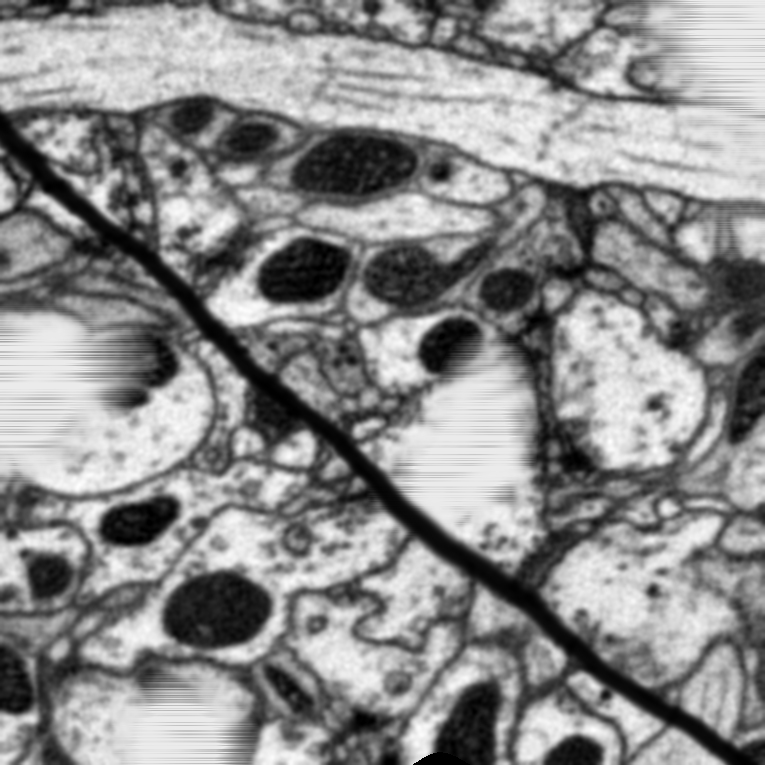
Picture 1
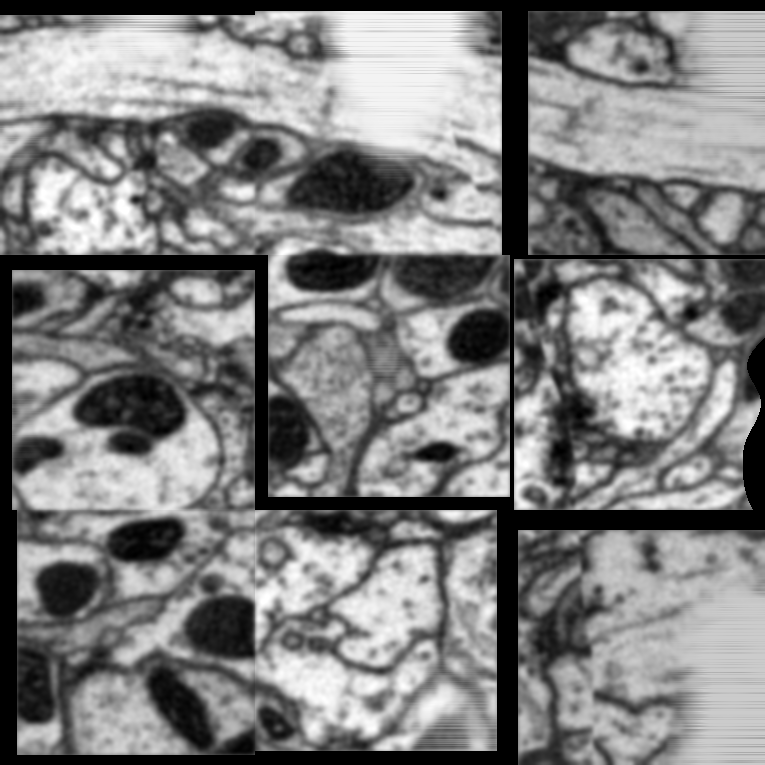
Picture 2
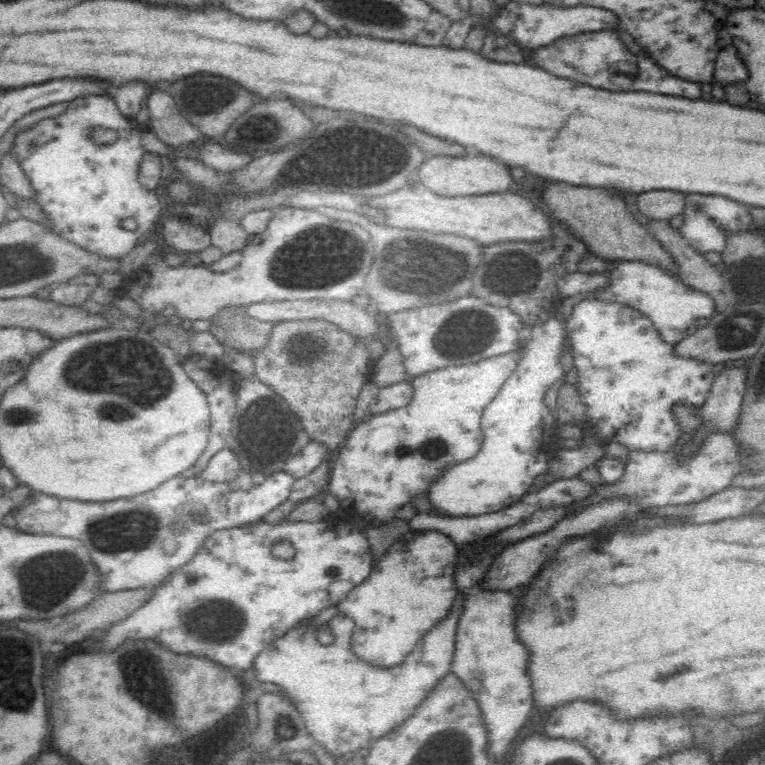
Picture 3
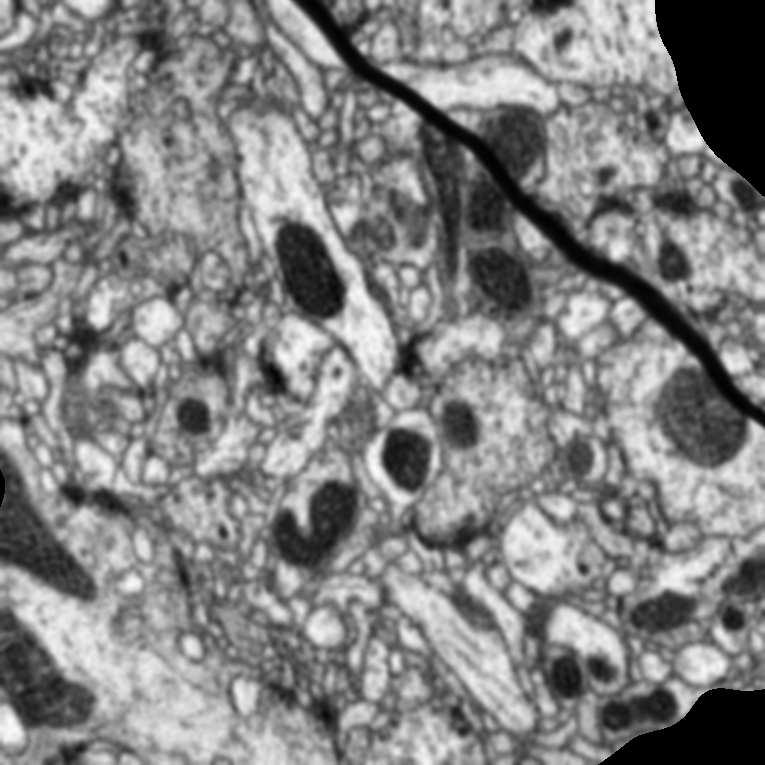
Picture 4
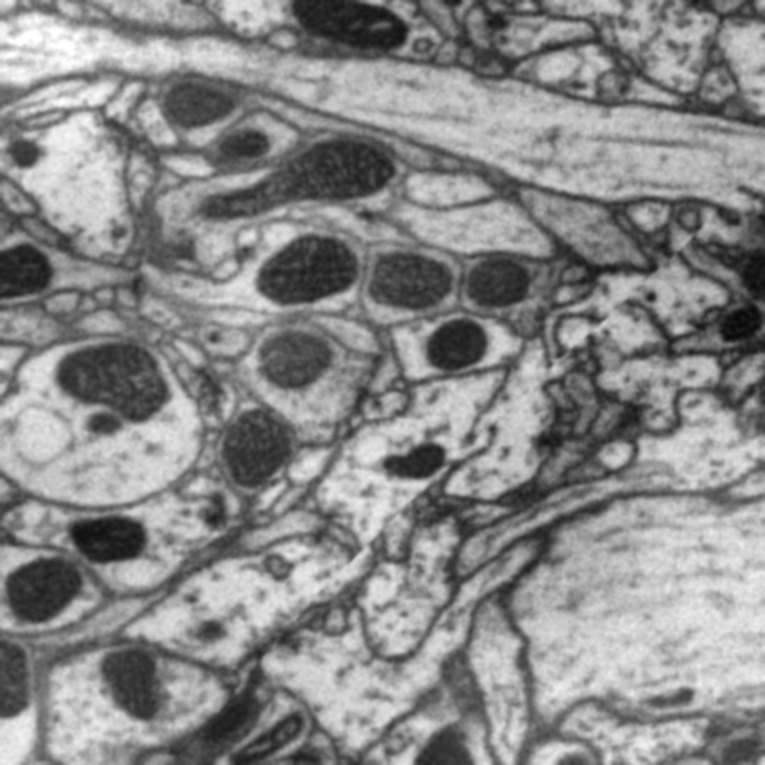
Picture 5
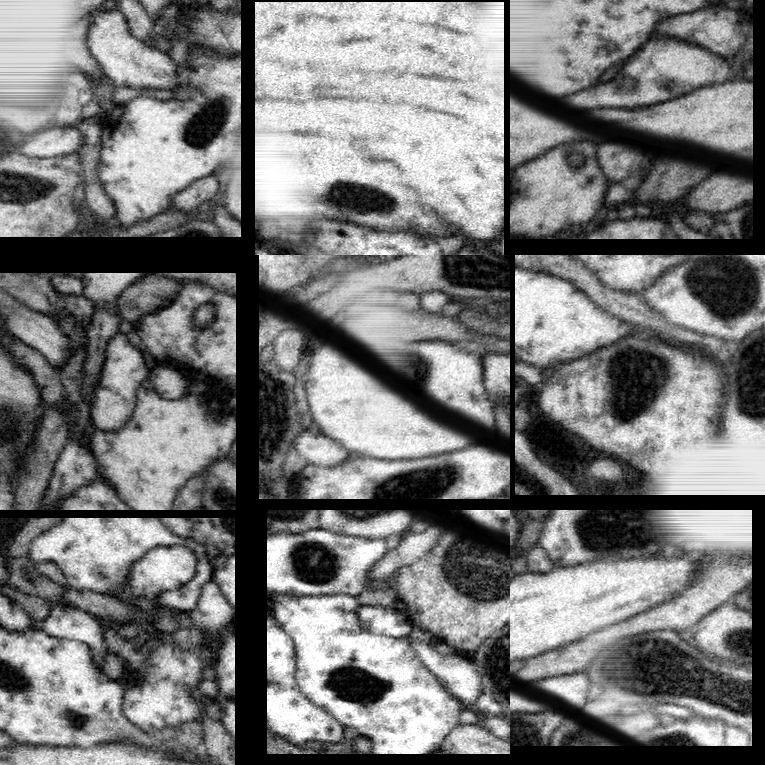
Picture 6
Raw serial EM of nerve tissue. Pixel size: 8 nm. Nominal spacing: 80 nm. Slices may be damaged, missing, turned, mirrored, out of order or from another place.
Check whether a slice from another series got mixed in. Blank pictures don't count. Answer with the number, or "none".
4

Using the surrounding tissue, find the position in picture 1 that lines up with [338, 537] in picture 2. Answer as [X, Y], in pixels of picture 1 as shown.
[364, 515]

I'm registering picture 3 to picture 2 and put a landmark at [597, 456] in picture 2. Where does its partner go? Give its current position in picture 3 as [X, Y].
[597, 470]

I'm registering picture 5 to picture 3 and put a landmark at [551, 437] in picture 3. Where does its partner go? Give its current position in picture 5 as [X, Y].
[561, 427]

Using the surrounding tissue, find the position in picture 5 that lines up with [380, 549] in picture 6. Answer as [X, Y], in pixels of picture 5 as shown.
[396, 338]

